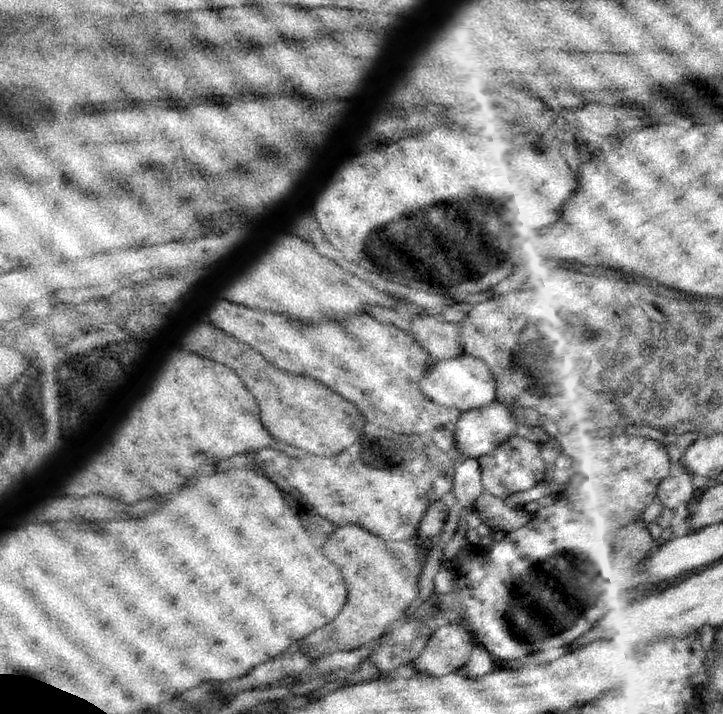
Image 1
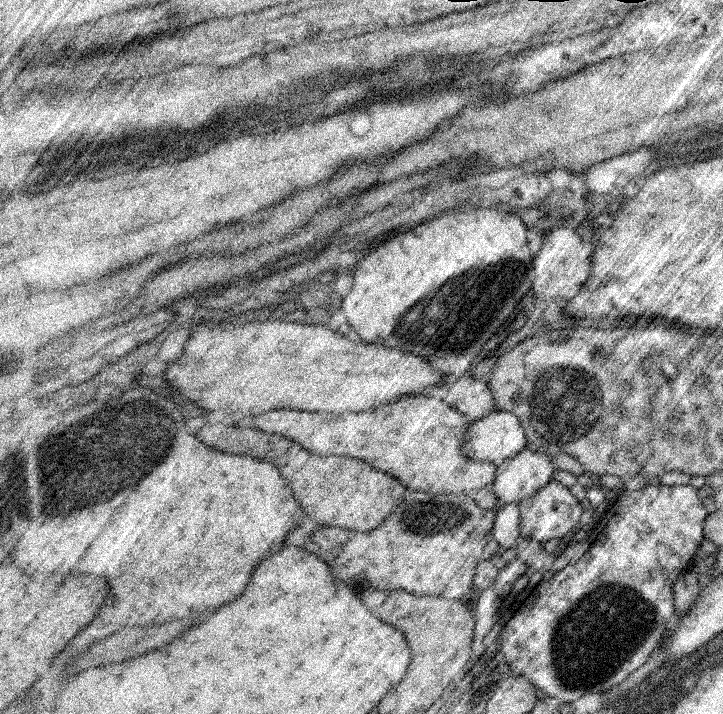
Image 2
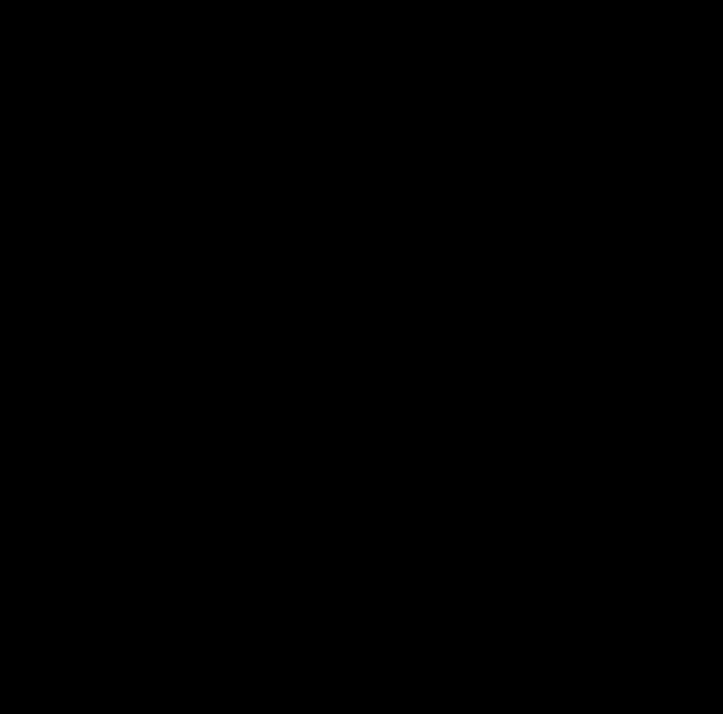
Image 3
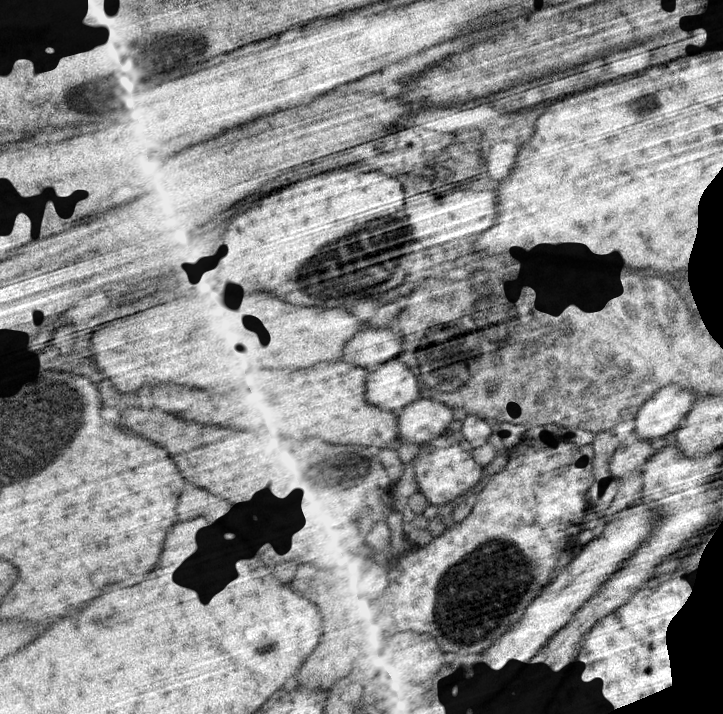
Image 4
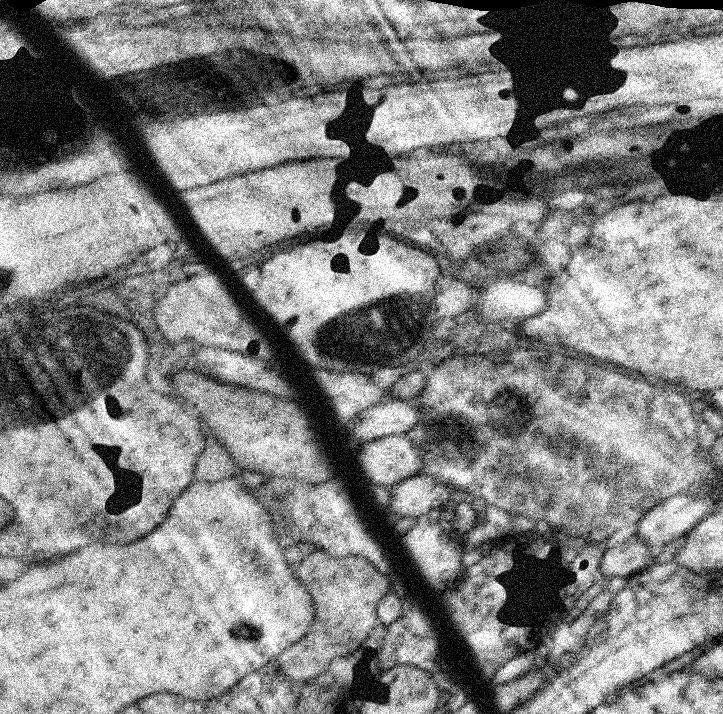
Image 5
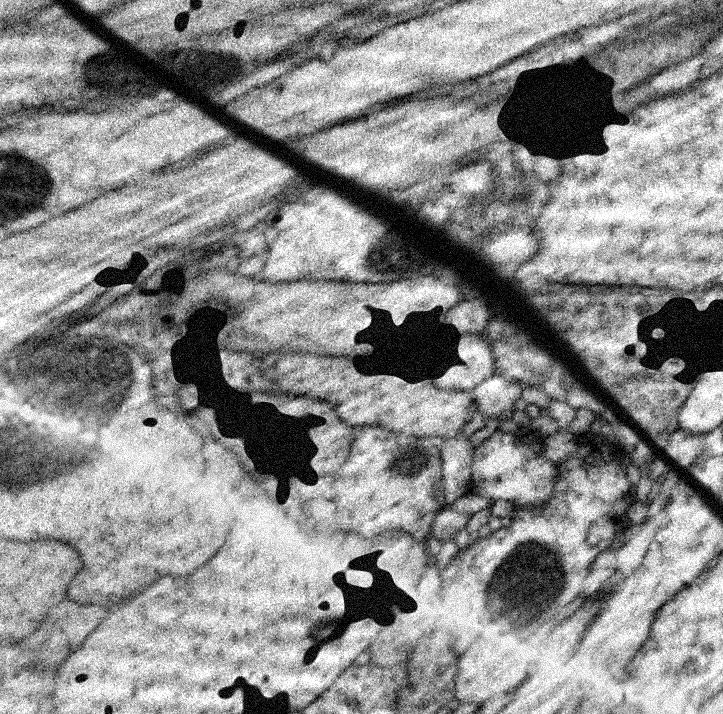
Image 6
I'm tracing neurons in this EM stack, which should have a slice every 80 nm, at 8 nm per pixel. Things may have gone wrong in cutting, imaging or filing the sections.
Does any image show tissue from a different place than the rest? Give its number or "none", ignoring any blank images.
none

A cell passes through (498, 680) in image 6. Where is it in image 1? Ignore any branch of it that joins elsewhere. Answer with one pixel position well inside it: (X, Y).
(450, 649)

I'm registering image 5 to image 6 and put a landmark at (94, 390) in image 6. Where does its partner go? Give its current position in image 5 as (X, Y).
(94, 362)

